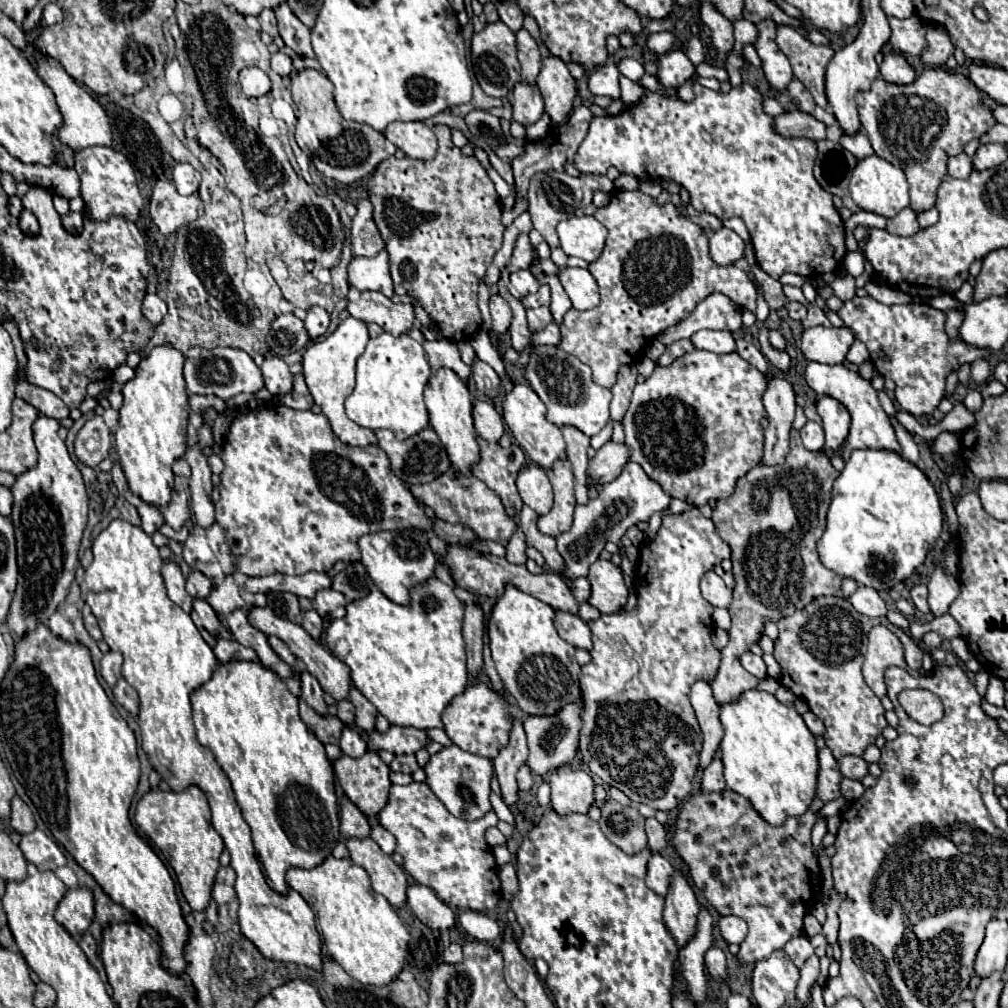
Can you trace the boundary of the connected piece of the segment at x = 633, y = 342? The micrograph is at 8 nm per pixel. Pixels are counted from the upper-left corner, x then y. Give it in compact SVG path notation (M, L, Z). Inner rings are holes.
M614 191L614 193L610 195L610 203L608 203L606 207L600 207L600 209L594 213L594 217L608 229L608 237L606 237L606 245L604 245L602 255L600 255L594 263L590 263L590 267L588 267L590 273L594 275L594 279L596 279L598 285L600 285L600 305L594 307L594 309L588 309L588 311L570 309L570 311L564 315L562 323L560 323L562 341L560 341L560 345L558 345L562 351L578 357L582 363L586 363L586 365L592 369L592 381L594 381L594 383L610 389L610 387L616 383L616 375L618 375L620 367L634 363L634 355L644 347L646 341L652 341L654 337L658 337L660 333L664 333L668 327L676 325L676 323L682 321L686 315L690 315L690 311L694 311L694 307L696 307L702 299L706 299L706 295L710 295L710 293L716 293L716 291L718 291L718 293L724 293L724 295L728 295L734 303L738 303L740 307L750 309L750 311L756 311L756 289L754 289L754 285L750 283L746 271L742 271L742 269L736 267L736 265L724 265L724 267L722 267L722 265L716 265L716 263L712 261L710 253L708 253L708 237L706 237L704 229L702 229L700 225L692 223L692 221L690 221L682 211L678 211L670 201L666 201L664 205L658 205L654 197L648 197L648 195L640 193L640 191Z

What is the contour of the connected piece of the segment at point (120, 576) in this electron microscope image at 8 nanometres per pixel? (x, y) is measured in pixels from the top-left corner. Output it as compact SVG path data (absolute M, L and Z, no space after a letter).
M116 519L96 537L92 553L94 559L84 577L88 585L86 603L98 619L108 647L124 655L122 675L140 695L138 725L142 731L142 749L172 791L184 791L196 785L208 797L212 827L230 851L230 867L236 871L234 889L240 901L240 931L266 959L322 971L324 953L314 925L314 911L296 891L290 889L288 895L280 895L268 887L254 853L250 827L234 801L232 785L214 761L210 749L202 747L196 739L190 693L210 681L216 657L198 633L190 615L186 615L176 603L170 603L158 547L140 527Z

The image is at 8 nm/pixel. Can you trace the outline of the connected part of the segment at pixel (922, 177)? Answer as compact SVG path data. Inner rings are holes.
M936 67L934 71L924 69L922 75L906 87L886 83L884 79L878 77L872 83L870 91L864 91L862 95L858 95L856 103L858 103L862 129L870 137L870 143L876 155L880 155L888 163L904 171L908 185L910 185L910 209L912 211L922 213L934 207L936 191L946 177L946 159L950 155L962 153L966 143L970 143L972 139L978 139L982 133L986 133L994 125L994 117L990 115L990 109L982 103L982 99L984 99L982 91L978 91L974 83L970 83L966 77L958 73L952 73L940 67Z

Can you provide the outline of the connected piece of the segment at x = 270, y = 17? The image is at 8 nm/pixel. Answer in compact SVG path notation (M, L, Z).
M264 9L264 11L258 15L258 21L260 21L260 25L262 25L262 31L266 31L273 39L280 36L278 23L276 23L276 17L272 9Z

